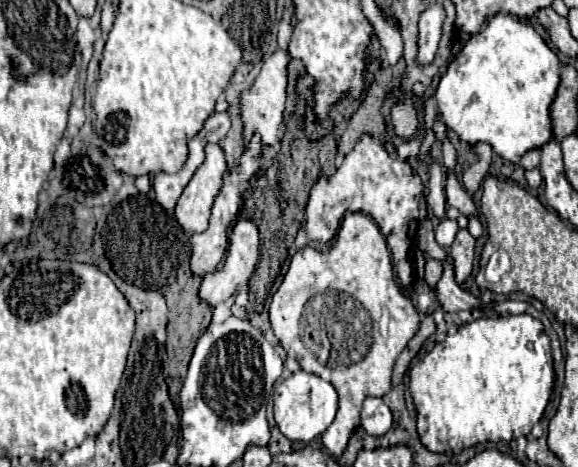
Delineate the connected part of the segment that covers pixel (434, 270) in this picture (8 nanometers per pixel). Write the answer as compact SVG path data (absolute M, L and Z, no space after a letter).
M426 262L426 276L424 276L424 280L426 280L426 284L434 290L436 288L436 284L438 284L438 280L442 278L442 262Z

